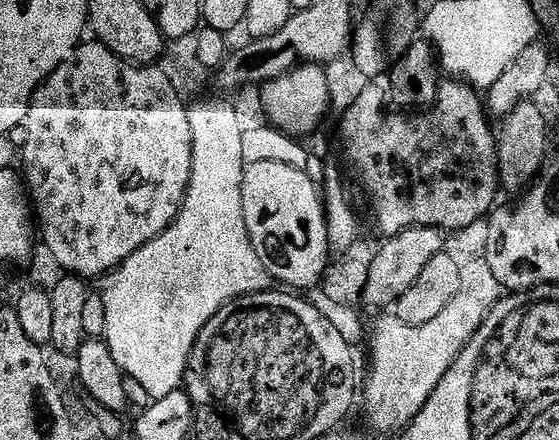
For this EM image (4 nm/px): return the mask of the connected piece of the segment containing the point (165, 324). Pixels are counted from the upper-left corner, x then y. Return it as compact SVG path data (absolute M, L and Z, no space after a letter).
M200 100L196 105L193 103L189 107L188 117L192 131L192 169L190 170L190 182L186 190L186 198L182 202L174 222L166 231L158 234L158 238L154 238L150 242L146 242L146 246L134 250L134 254L130 254L130 258L123 260L113 272L108 273L99 281L100 288L98 288L98 295L106 306L106 330L103 339L108 345L110 354L116 365L124 371L125 377L137 381L146 390L151 401L161 400L166 398L166 394L181 391L184 375L188 373L190 367L192 347L196 345L198 334L206 326L206 322L210 322L210 318L214 318L214 314L218 314L218 310L222 310L222 306L226 306L239 296L249 296L255 292L267 292L274 284L266 266L262 266L262 258L258 258L258 254L250 242L250 234L246 230L246 218L242 214L242 178L246 167L242 158L242 134L246 130L245 125L240 125L239 114L224 100Z

